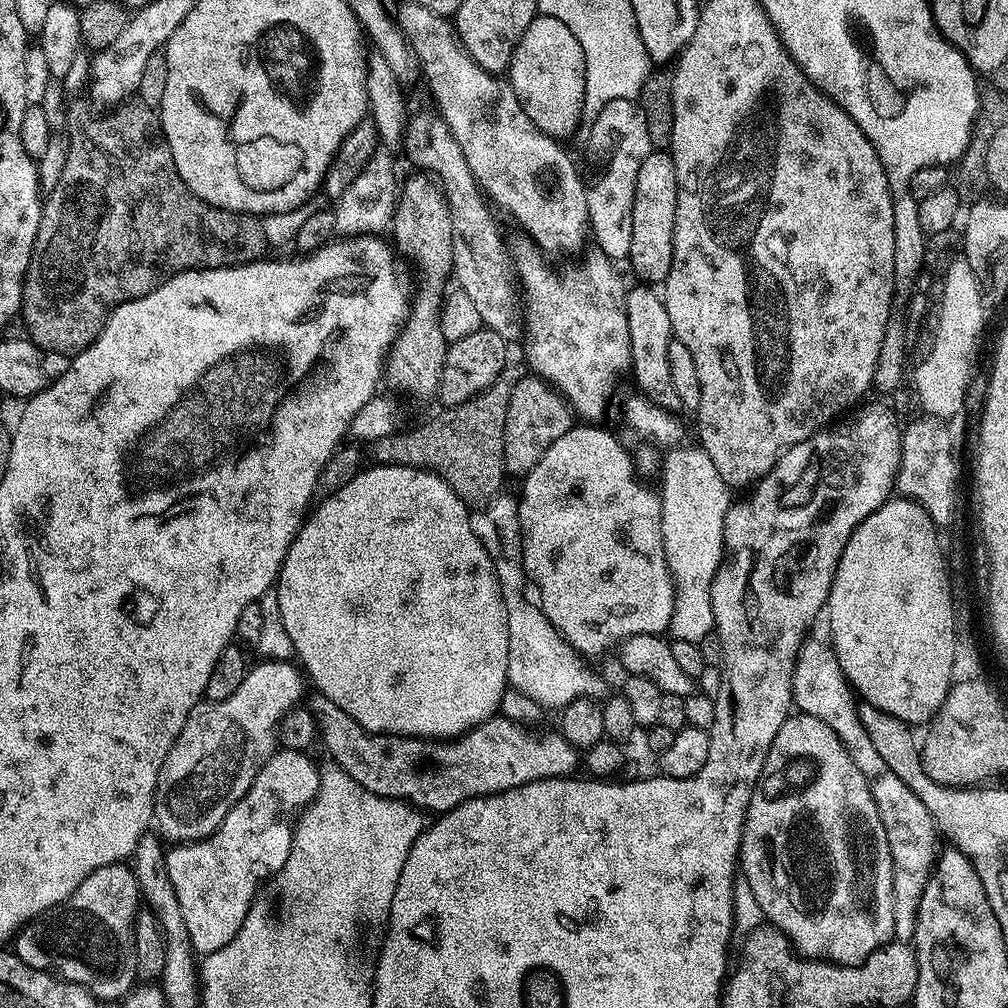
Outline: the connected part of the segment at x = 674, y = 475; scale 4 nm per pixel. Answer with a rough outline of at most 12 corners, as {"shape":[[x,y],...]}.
{"shape":[[673,448],[658,483],[676,587],[671,635],[713,635],[711,586],[734,500],[703,450]]}

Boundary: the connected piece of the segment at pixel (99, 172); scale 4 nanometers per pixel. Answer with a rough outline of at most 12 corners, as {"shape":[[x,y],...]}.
{"shape":[[67,105],[24,279],[71,358],[180,272],[265,259],[198,198],[157,109]]}

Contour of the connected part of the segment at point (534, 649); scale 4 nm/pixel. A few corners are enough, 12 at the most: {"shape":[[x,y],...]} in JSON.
{"shape":[[495,496],[470,515],[510,626],[508,682],[544,710],[603,697],[524,597],[520,505]]}

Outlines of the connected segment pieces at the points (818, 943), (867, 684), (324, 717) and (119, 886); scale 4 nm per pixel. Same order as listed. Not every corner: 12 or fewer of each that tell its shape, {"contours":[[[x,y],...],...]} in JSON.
{"contours":[[[803,714],[774,734],[739,871],[809,958],[894,937],[868,779]],[[898,498],[826,605],[863,703],[927,725],[954,683],[938,535]],[[313,695],[331,763],[421,813],[568,778],[559,730],[493,718],[455,738],[367,732]],[[127,863],[94,870],[25,924],[16,957],[97,1001],[137,983],[141,899]]]}

